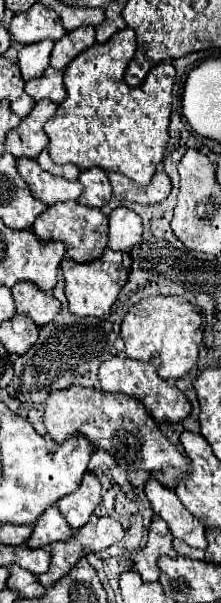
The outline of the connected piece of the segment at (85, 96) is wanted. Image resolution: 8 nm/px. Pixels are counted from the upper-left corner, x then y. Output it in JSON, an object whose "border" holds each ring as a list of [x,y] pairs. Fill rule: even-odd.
{"border":[[[124,28],[112,36],[106,44],[92,44],[84,50],[72,64],[64,70],[64,86],[66,86],[66,100],[58,106],[56,116],[46,122],[44,132],[50,138],[48,154],[56,164],[76,164],[80,170],[86,168],[104,168],[126,174],[136,184],[150,184],[156,166],[162,160],[162,154],[168,144],[168,124],[170,124],[170,104],[172,104],[172,84],[176,70],[170,62],[162,62],[160,66],[152,68],[152,92],[144,92],[142,88],[132,88],[124,82],[124,70],[132,60],[138,47],[136,34],[132,28]]]}

